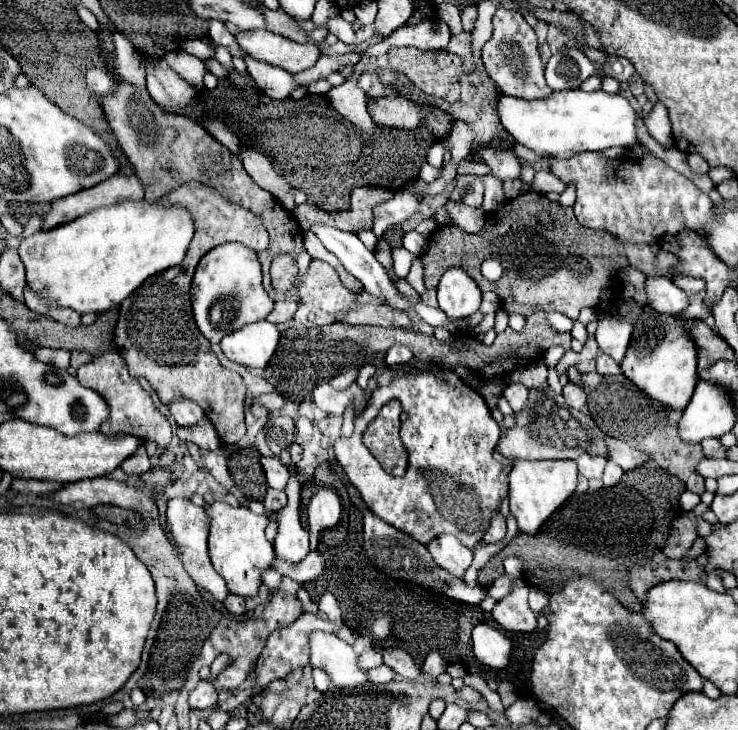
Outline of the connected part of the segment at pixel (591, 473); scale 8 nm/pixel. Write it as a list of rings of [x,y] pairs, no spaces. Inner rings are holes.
[[[586,453],[578,459],[578,471],[580,471],[580,475],[584,475],[588,479],[592,479],[592,477],[600,479],[602,471],[604,471],[604,465],[606,465],[606,459],[594,457],[594,455],[586,455]]]

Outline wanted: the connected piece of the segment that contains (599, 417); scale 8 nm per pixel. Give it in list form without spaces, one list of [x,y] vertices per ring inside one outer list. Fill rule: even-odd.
[[[576,367],[568,369],[568,379],[574,383],[584,385],[582,389],[588,395],[588,409],[592,413],[592,419],[596,425],[606,431],[610,437],[622,439],[628,445],[632,445],[638,451],[644,451],[650,455],[666,473],[676,475],[686,483],[686,489],[692,493],[702,495],[704,493],[704,477],[696,471],[698,463],[704,459],[702,445],[690,445],[682,443],[678,437],[678,421],[682,417],[682,411],[678,409],[666,409],[666,405],[658,405],[658,401],[646,397],[638,387],[630,383],[624,375],[612,375],[612,377],[598,377],[596,373],[580,373]],[[594,375],[594,379],[590,377]],[[600,383],[600,385],[596,385]]]

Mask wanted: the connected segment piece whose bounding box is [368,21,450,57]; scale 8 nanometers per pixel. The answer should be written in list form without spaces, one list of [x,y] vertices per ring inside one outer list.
[[[436,21],[436,23],[420,23],[416,27],[398,27],[392,31],[386,39],[382,39],[378,45],[368,47],[368,55],[376,57],[392,47],[418,47],[422,51],[440,51],[448,45],[450,33],[446,33],[446,23]]]

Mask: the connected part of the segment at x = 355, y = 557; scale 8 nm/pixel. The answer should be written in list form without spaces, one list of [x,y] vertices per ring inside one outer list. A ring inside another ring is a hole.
[[[348,499],[348,507],[344,507],[344,511],[342,511],[340,523],[336,527],[324,529],[320,535],[318,553],[324,559],[324,573],[318,579],[308,581],[304,585],[314,603],[318,603],[326,591],[334,593],[334,597],[338,599],[340,609],[344,613],[346,625],[352,627],[360,635],[370,635],[370,629],[372,629],[372,623],[376,621],[376,617],[388,615],[392,619],[390,637],[384,641],[374,641],[374,645],[382,647],[382,649],[388,649],[388,647],[406,649],[412,655],[412,659],[416,661],[416,665],[422,665],[426,655],[434,651],[434,653],[440,653],[446,659],[446,663],[460,663],[468,673],[476,673],[476,675],[484,677],[486,681],[488,679],[512,681],[516,685],[516,677],[526,675],[526,671],[530,671],[532,655],[544,643],[546,631],[536,629],[532,633],[510,633],[514,647],[520,647],[526,653],[524,663],[514,661],[508,665],[508,671],[490,669],[474,657],[472,641],[470,641],[470,627],[484,621],[484,611],[478,605],[472,607],[472,605],[466,605],[460,601],[450,601],[450,597],[442,597],[440,593],[424,589],[420,585],[388,577],[386,573],[382,573],[380,569],[370,565],[364,549],[362,549],[362,541],[364,541],[362,517]],[[458,621],[462,623],[460,629],[458,629]]]

